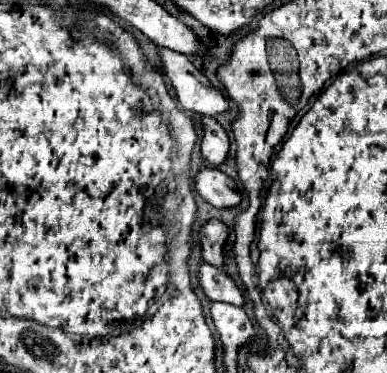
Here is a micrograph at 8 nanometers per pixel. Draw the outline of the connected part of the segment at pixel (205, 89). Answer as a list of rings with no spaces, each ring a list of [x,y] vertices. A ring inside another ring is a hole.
[[[159,49],[159,55],[165,65],[165,73],[171,79],[181,107],[195,111],[207,117],[215,117],[229,109],[227,99],[219,89],[213,89],[211,81],[199,73],[185,55],[171,49]]]

